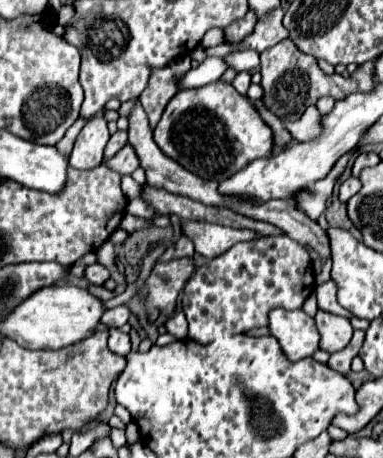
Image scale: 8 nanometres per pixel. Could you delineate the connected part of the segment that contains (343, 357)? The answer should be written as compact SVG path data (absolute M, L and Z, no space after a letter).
M355 330L351 342L349 342L343 350L335 352L335 354L329 358L327 364L329 364L333 370L337 370L337 372L347 374L347 372L351 370L351 360L353 360L353 358L359 354L359 350L361 350L363 338L365 338L365 332L363 332L363 330Z

